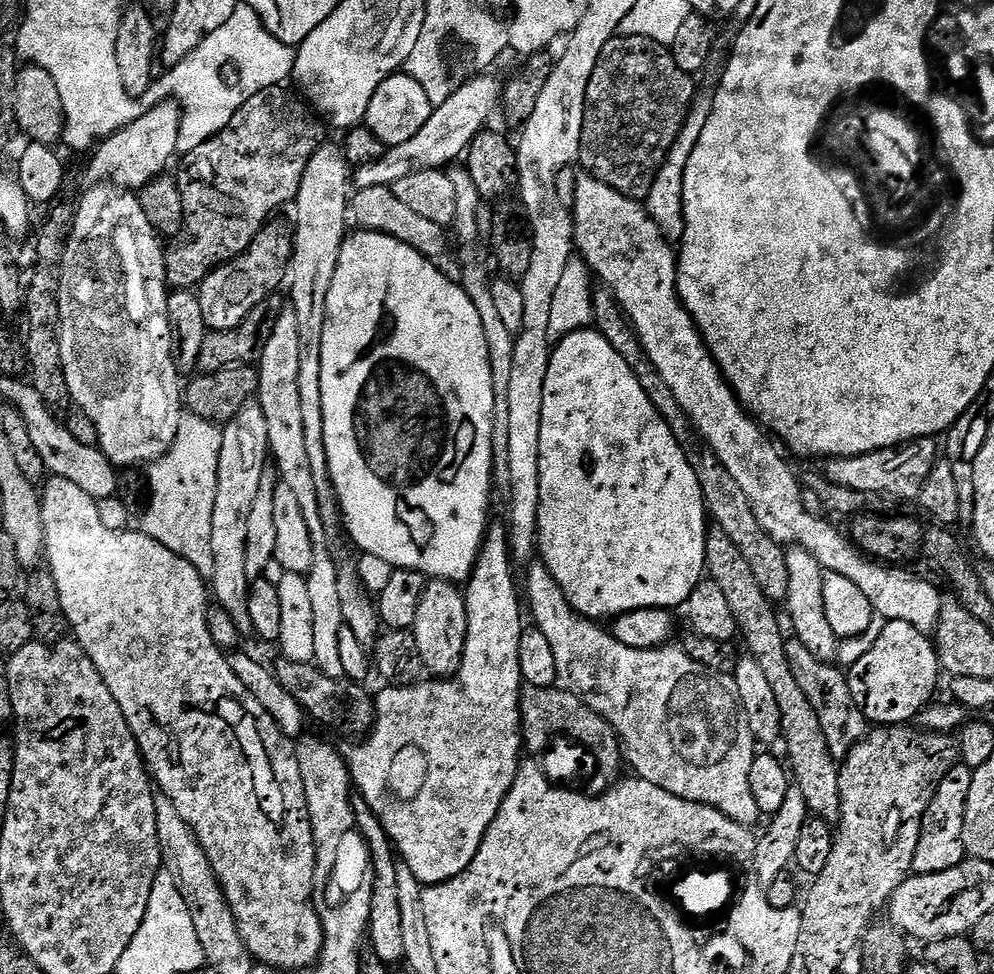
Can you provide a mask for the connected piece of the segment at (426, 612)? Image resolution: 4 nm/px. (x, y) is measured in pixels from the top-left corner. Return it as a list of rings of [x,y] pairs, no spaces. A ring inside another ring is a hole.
[[[429,579],[411,632],[417,638],[418,654],[424,667],[433,677],[448,678],[460,668],[466,650],[467,629],[468,611],[461,585],[451,580]]]

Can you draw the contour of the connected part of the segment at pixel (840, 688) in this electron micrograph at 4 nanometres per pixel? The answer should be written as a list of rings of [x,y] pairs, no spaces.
[[[790,638],[784,644],[791,669],[794,670],[794,678],[797,679],[798,686],[805,691],[814,712],[818,714],[832,756],[837,760],[844,759],[849,750],[863,740],[870,730],[870,722],[854,702],[847,673],[835,663],[818,659],[800,640]]]

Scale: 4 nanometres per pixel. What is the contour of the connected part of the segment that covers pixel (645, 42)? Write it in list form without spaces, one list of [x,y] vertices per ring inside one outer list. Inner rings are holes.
[[[613,35],[612,40],[602,46],[586,90],[579,159],[582,168],[584,164],[583,171],[618,190],[618,194],[643,201],[692,111],[692,101],[698,91],[698,85],[692,80],[695,80],[693,73],[682,70],[682,66],[674,62],[669,45],[645,36]]]

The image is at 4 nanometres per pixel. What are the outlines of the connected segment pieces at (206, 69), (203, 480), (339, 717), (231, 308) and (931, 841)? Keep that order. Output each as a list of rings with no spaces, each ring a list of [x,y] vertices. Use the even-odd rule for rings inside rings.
[[[241,2],[234,14],[230,14],[218,30],[211,32],[194,54],[186,57],[182,66],[171,69],[172,80],[164,84],[163,95],[175,97],[183,109],[177,153],[194,150],[202,146],[202,142],[217,136],[243,104],[254,98],[254,94],[283,85],[284,79],[293,75],[295,66],[293,45],[274,38],[251,6]]]
[[[184,414],[170,450],[151,461],[146,472],[152,505],[144,516],[142,530],[150,538],[162,542],[166,550],[186,558],[186,562],[205,578],[214,574],[210,518],[214,518],[214,498],[218,490],[218,454],[222,454],[221,429],[206,418]]]
[[[281,657],[274,664],[274,671],[282,686],[299,702],[300,707],[312,719],[328,726],[344,728],[350,734],[367,735],[376,721],[375,697],[361,683],[346,677],[322,674],[315,663],[292,662]]]
[[[280,218],[268,221],[263,230],[261,230],[252,240],[247,250],[240,256],[236,256],[232,261],[220,265],[207,276],[198,286],[197,296],[199,305],[202,309],[202,318],[206,322],[209,331],[233,329],[247,316],[247,314],[258,306],[258,303],[264,301],[266,297],[279,291],[278,286],[287,279],[293,254],[293,227],[280,221]]]
[[[963,762],[955,766],[942,778],[936,787],[934,798],[924,815],[922,830],[918,838],[918,850],[914,850],[912,872],[918,876],[938,874],[942,870],[950,870],[966,859],[964,851],[964,823],[966,822],[966,806],[970,798],[973,769]]]

